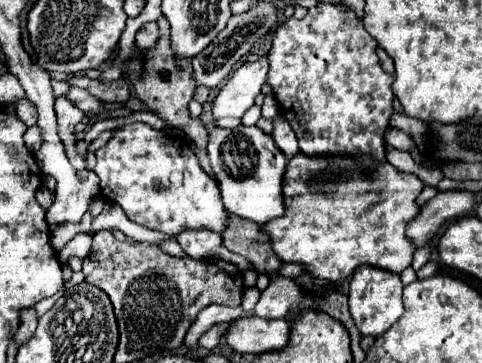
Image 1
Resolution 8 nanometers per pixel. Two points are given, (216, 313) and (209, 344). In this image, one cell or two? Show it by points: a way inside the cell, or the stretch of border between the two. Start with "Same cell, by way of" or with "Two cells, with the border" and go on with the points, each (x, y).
Two cells, with the border (199, 346), (199, 339), (212, 326), (219, 323), (230, 323)

